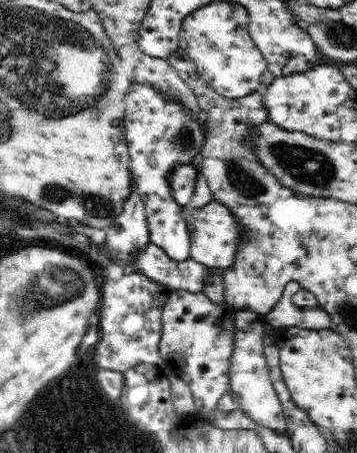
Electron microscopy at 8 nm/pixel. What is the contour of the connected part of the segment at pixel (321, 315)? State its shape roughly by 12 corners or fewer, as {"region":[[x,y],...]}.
{"region":[[296,281],[284,286],[279,304],[266,314],[274,328],[331,328],[332,317],[293,304]]}

